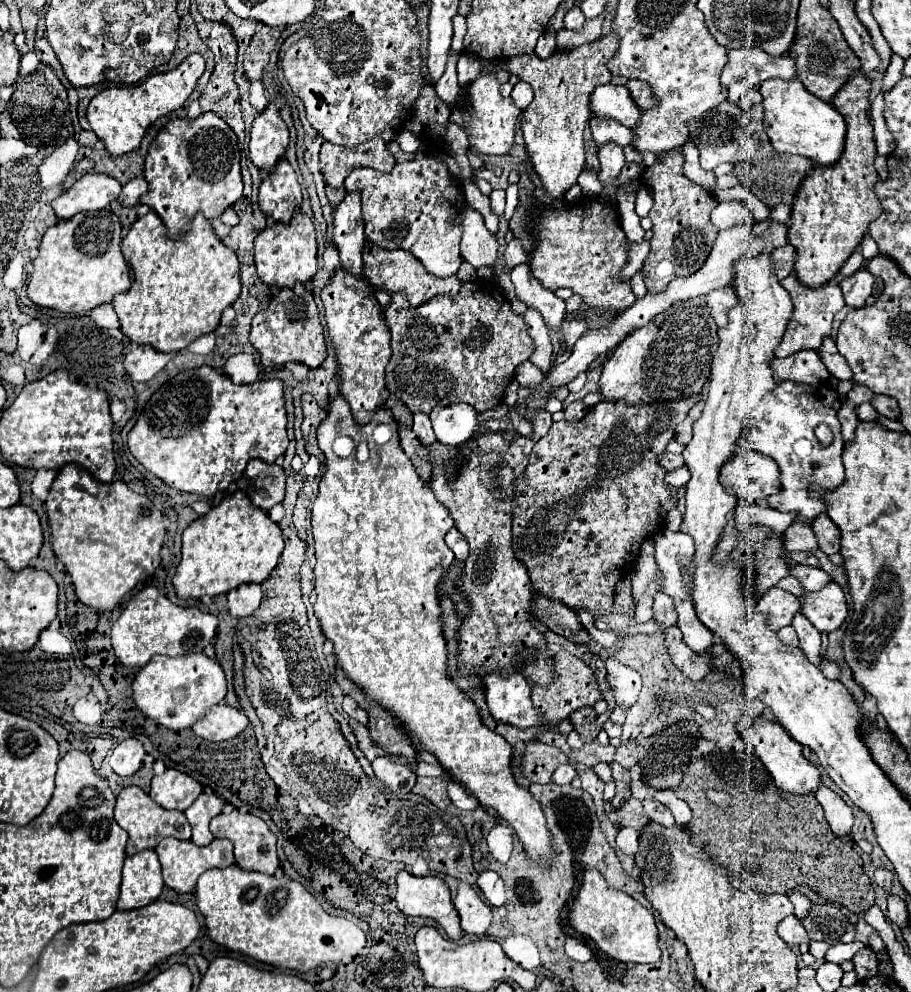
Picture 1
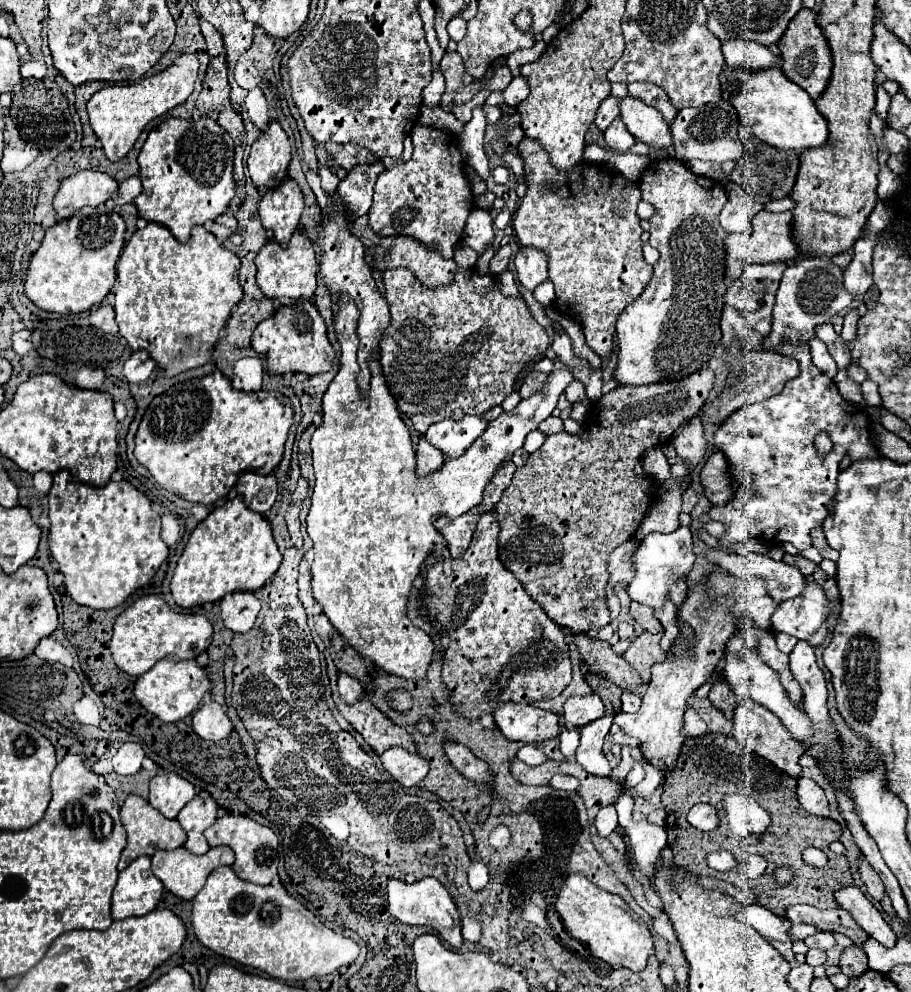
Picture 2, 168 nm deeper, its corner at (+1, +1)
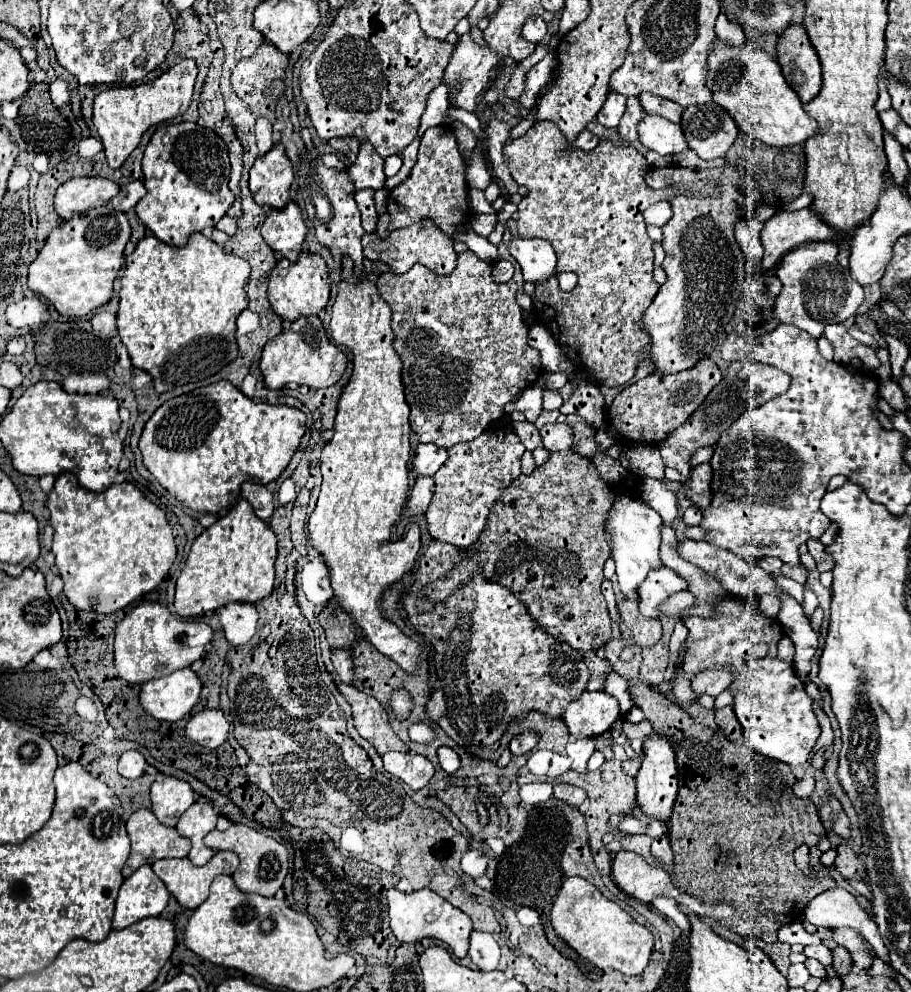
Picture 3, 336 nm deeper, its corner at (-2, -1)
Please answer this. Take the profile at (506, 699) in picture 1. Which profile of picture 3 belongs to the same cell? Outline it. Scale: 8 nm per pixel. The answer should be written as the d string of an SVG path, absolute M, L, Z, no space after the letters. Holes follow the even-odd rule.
M523 732L519 736L515 736L509 744L509 750L513 756L521 756L521 754L529 754L539 742L539 736L535 732Z

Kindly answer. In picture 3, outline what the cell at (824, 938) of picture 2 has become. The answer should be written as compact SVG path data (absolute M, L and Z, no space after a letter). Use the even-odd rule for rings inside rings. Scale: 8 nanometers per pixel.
M819 944L819 946L805 946L803 952L805 952L807 958L815 958L823 966L831 966L831 950L827 946L823 946L823 944Z

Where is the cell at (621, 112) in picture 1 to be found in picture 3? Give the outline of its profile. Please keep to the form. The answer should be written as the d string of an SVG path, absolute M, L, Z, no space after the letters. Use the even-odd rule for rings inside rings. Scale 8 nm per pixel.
M647 114L639 122L639 140L645 148L655 150L661 156L679 154L687 148L687 142L679 124L673 124L667 118L659 118L651 114Z

